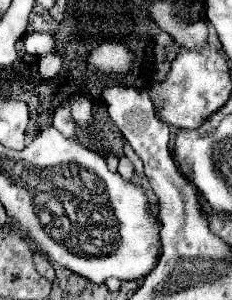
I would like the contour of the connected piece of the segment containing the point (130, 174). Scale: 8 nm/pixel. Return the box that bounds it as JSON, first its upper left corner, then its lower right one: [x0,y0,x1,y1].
[118,158,136,182]

